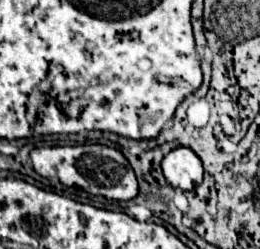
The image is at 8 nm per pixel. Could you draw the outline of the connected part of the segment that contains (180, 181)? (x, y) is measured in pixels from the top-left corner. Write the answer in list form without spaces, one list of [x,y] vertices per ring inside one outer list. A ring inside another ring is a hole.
[[[180,146],[170,150],[164,160],[162,160],[162,170],[170,186],[182,188],[182,190],[192,190],[202,182],[202,162],[194,154],[194,150]]]

